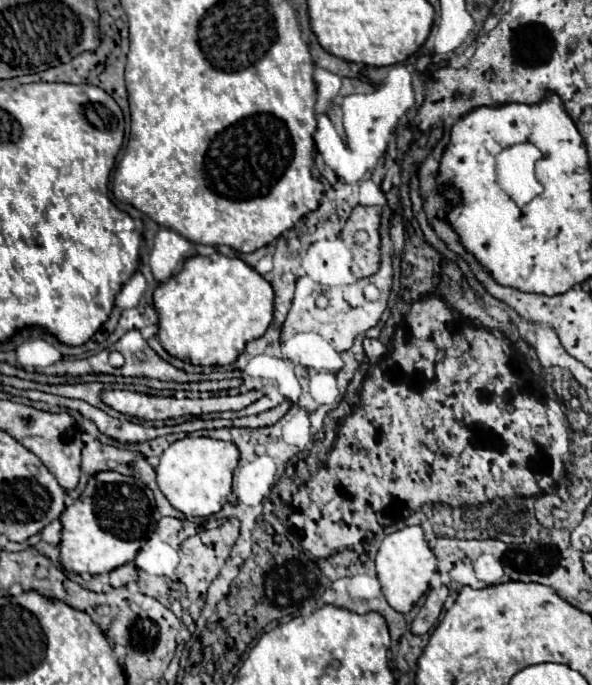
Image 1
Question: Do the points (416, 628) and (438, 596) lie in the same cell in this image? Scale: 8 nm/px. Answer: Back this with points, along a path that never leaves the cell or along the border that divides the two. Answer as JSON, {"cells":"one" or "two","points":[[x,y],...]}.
{"cells":"one","points":[[431,616]]}

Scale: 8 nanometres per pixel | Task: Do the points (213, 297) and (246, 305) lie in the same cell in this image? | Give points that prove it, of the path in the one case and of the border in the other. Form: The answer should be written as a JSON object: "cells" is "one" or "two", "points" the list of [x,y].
{"cells":"one","points":[[229,294]]}

